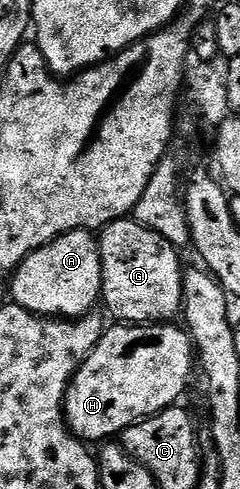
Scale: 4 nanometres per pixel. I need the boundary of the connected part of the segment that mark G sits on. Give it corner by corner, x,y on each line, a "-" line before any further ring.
129,216
104,227
99,234
99,245
103,306
117,317
114,319
118,323
165,324
181,314
183,265
177,255
178,247

